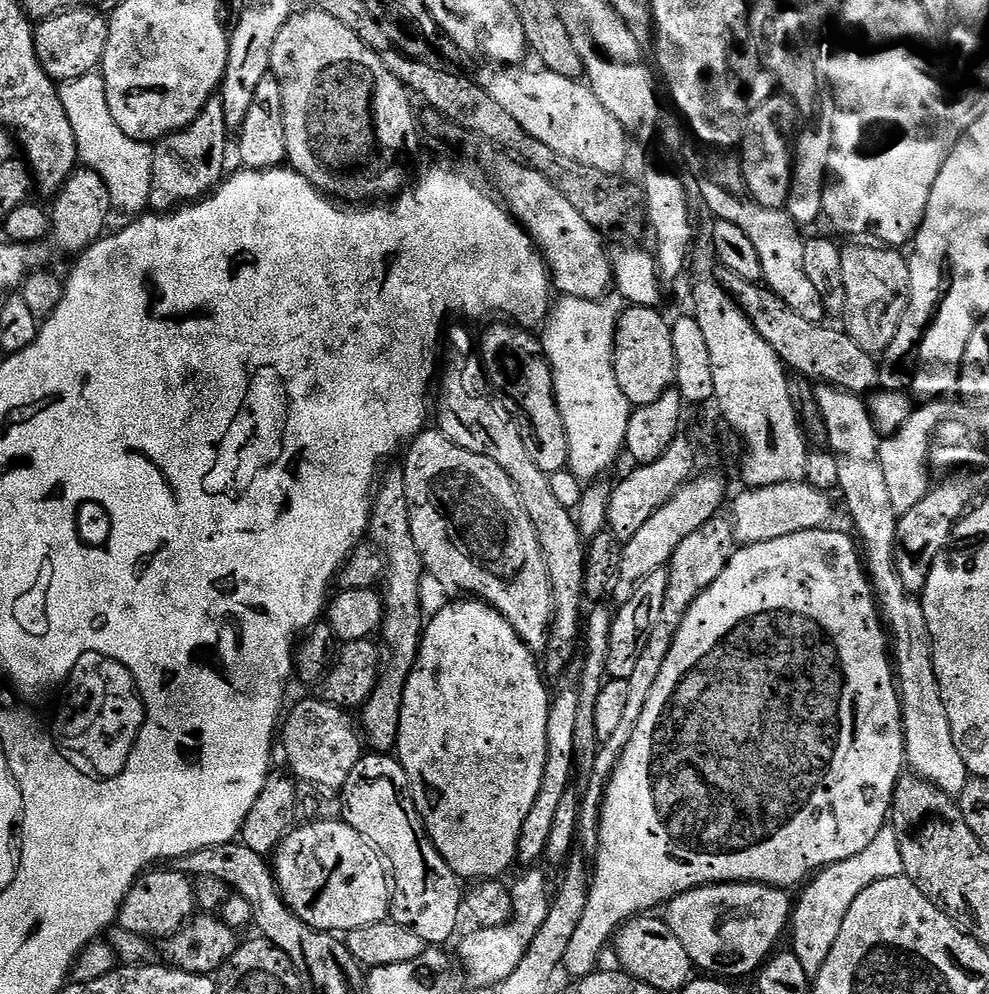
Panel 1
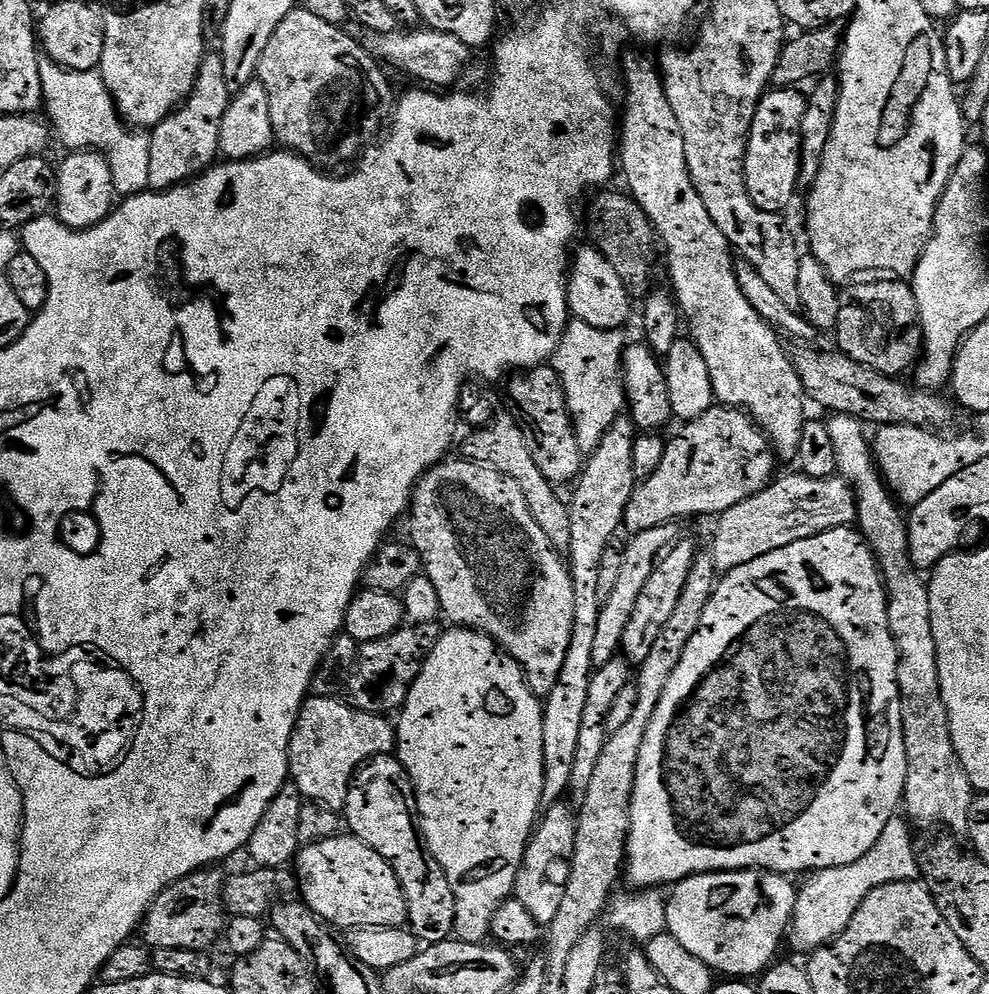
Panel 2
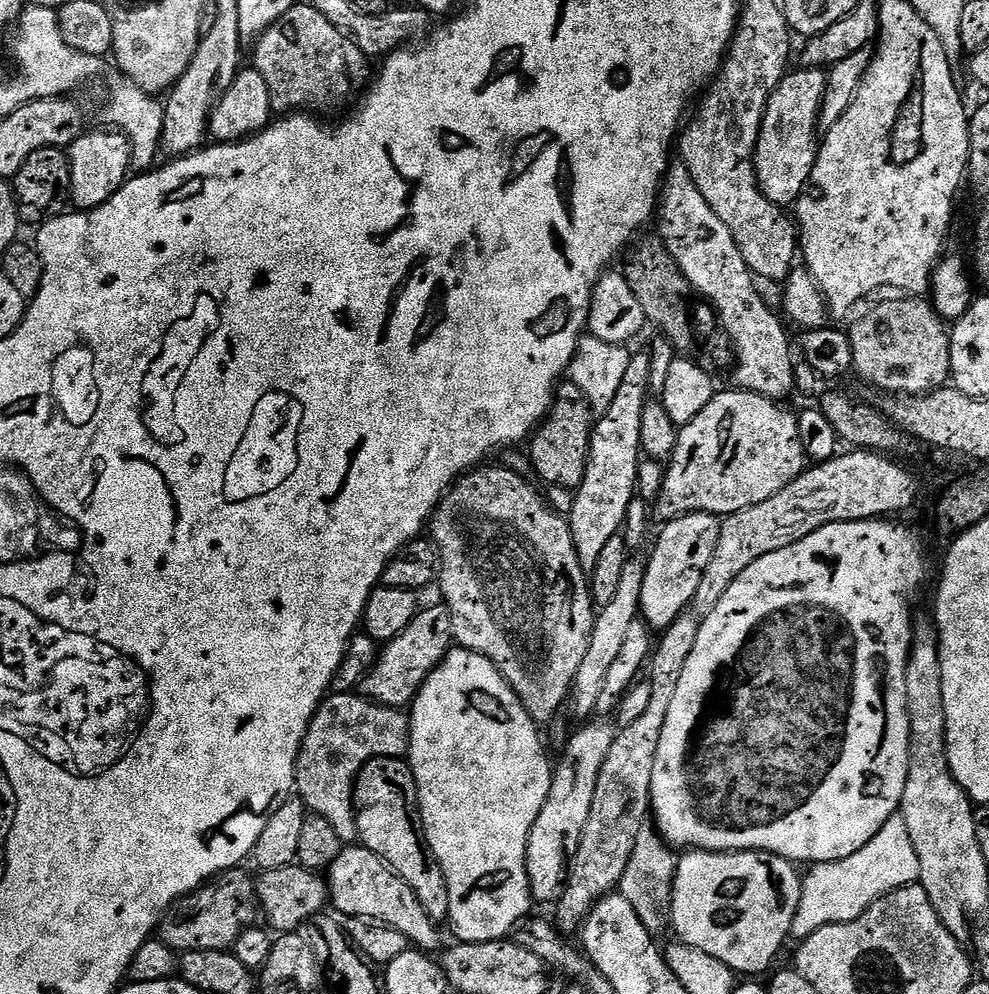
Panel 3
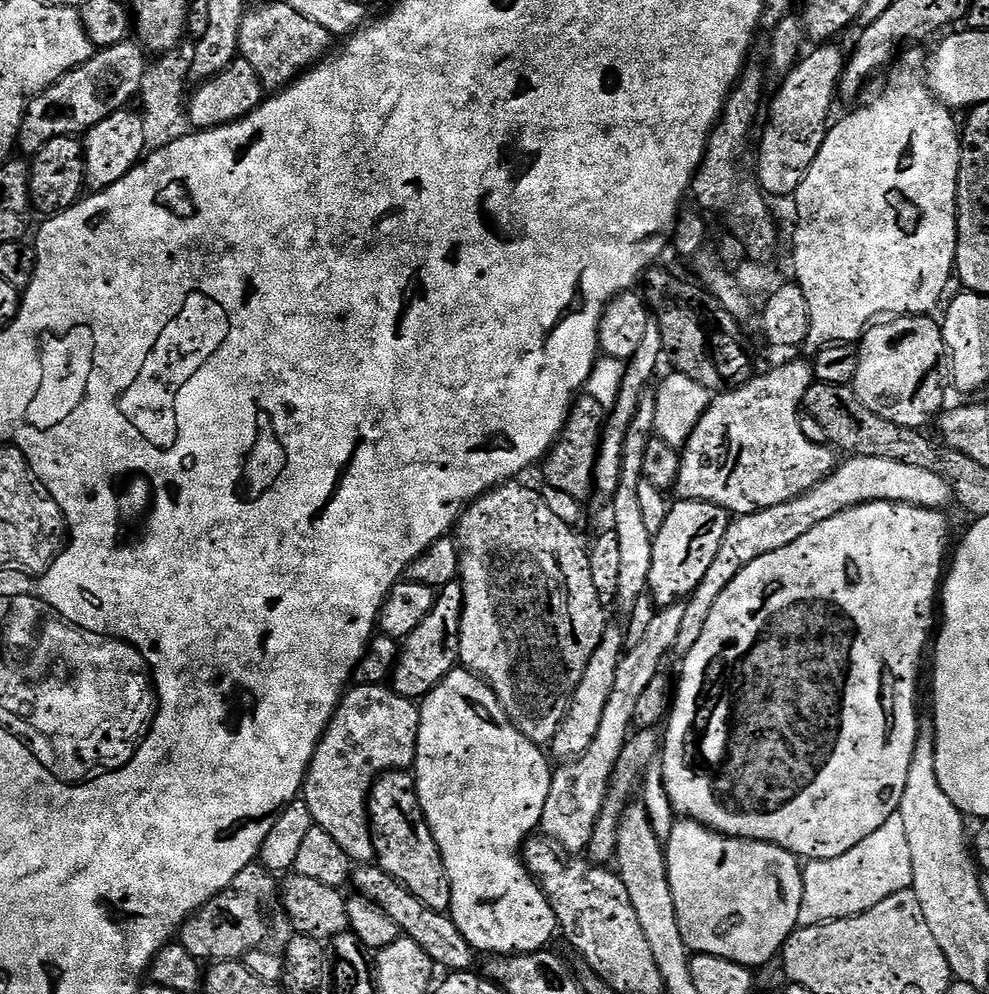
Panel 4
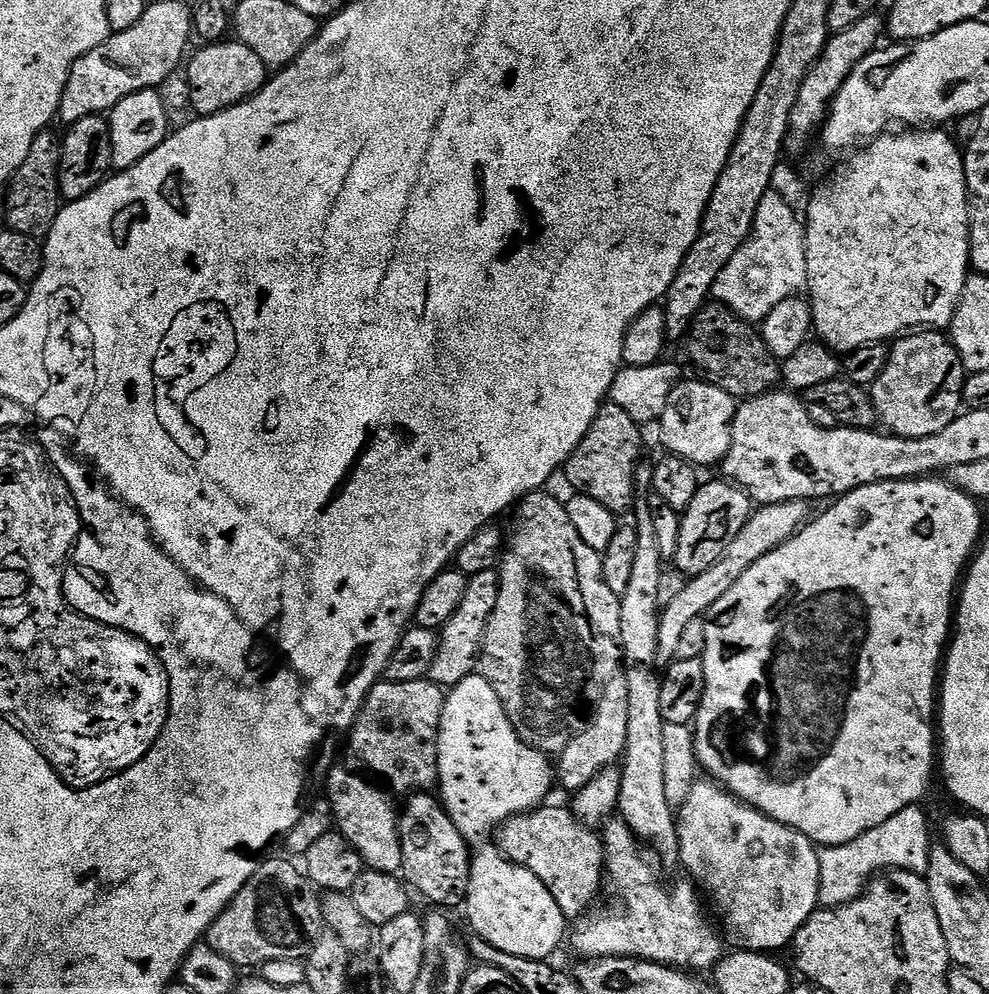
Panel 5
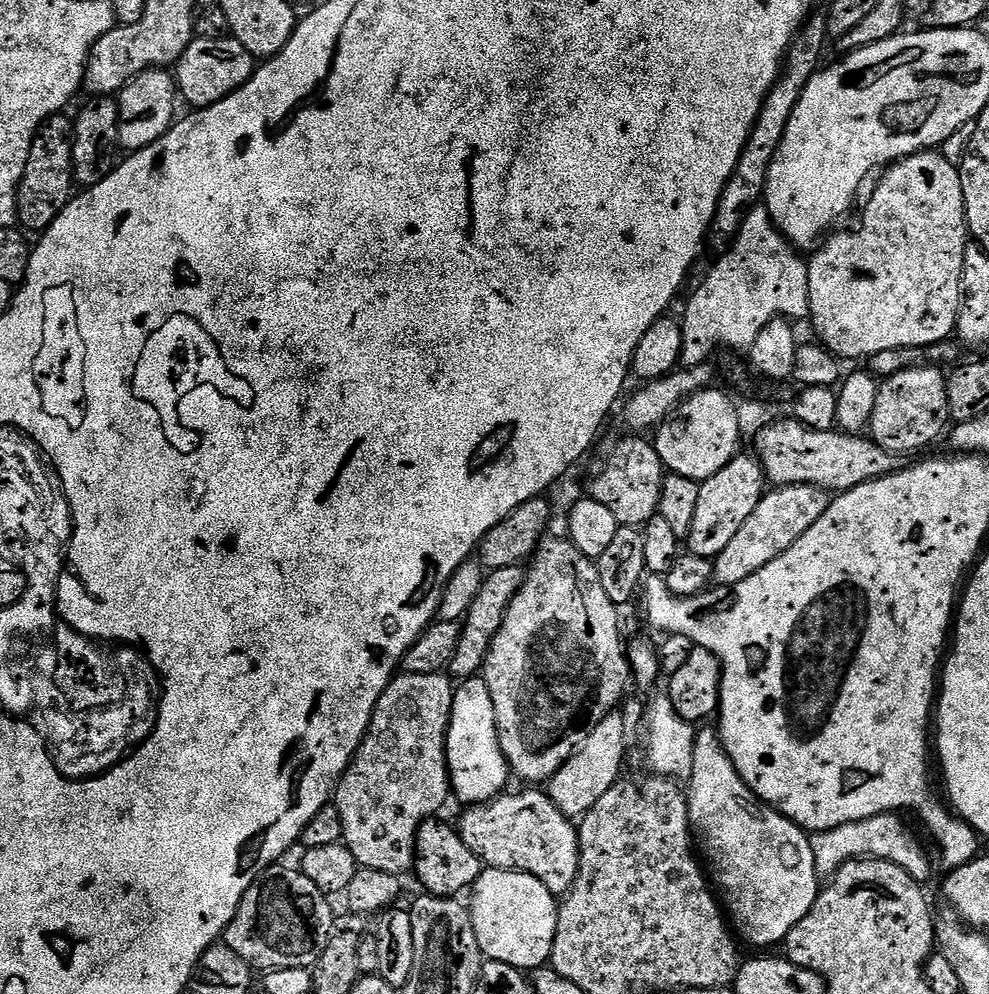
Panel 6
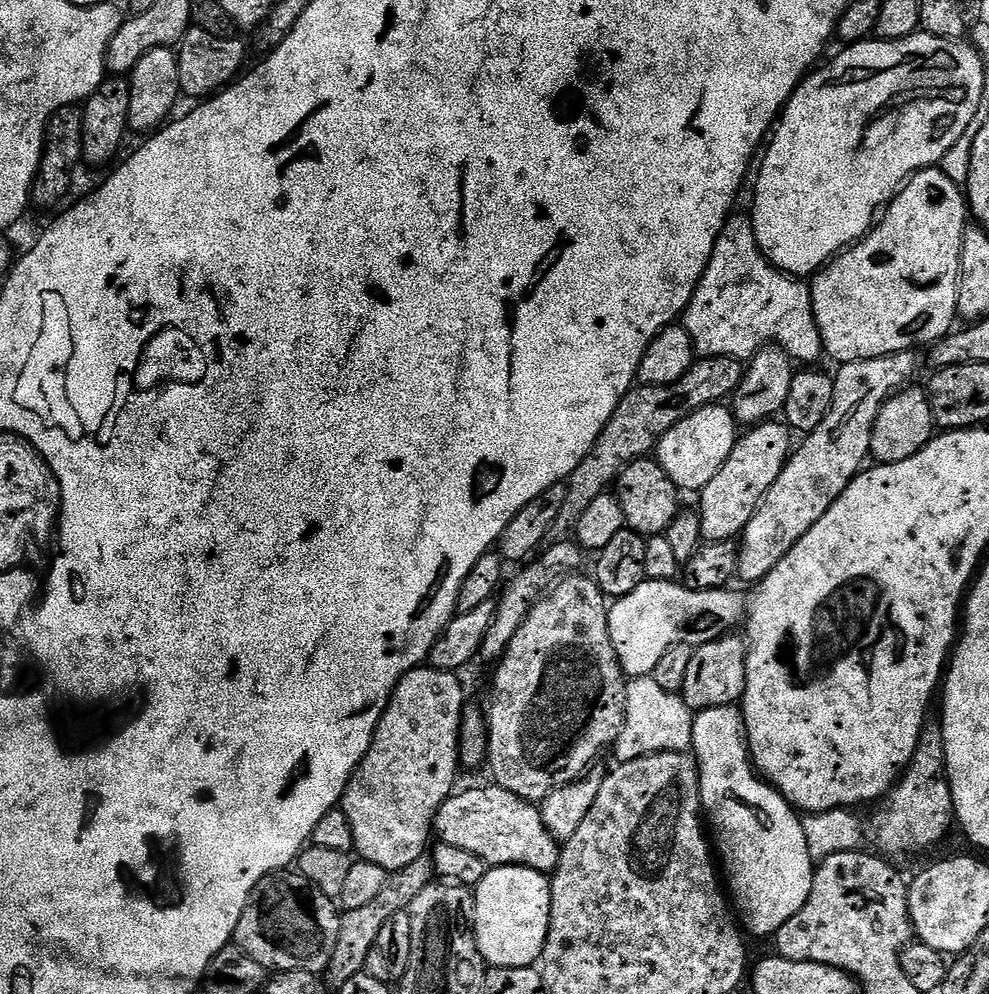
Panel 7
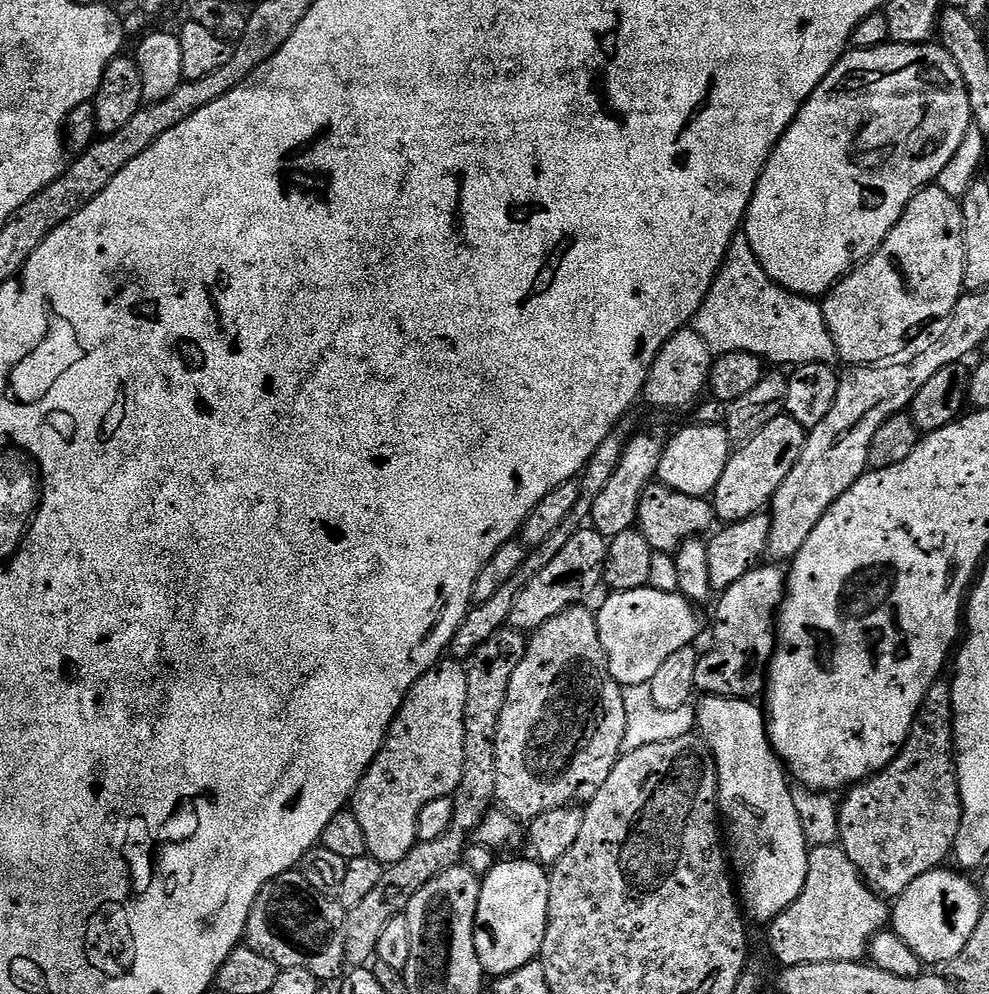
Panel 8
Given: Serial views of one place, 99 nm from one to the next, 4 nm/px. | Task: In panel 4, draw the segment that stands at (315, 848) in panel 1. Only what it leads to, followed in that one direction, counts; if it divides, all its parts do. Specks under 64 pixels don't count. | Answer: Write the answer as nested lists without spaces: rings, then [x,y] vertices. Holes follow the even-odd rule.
[[[379,866],[364,868],[361,872],[359,869],[355,873],[354,884],[360,887],[357,888],[359,895],[373,900],[383,912],[390,914],[390,918],[394,918],[394,922],[398,922],[401,933],[407,939],[418,942],[418,946],[422,946],[422,950],[426,950],[433,965],[440,967],[441,964],[442,967],[448,968],[444,970],[452,972],[466,972],[473,967],[474,949],[466,942],[466,938],[462,938],[462,934],[455,922],[452,921],[451,915],[428,909],[418,897]]]

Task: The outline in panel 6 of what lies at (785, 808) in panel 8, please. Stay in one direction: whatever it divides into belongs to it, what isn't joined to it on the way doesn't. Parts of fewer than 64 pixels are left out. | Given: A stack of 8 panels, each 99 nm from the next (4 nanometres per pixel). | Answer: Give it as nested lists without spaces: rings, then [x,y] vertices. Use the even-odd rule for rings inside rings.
[[[715,727],[703,728],[696,733],[693,772],[686,784],[688,823],[699,847],[700,844],[704,847],[703,859],[706,864],[708,859],[707,867],[710,869],[711,879],[718,892],[720,887],[719,895],[722,900],[724,895],[723,903],[734,928],[736,923],[735,931],[740,931],[750,943],[757,944],[760,948],[766,947],[767,944],[783,945],[790,930],[798,926],[798,922],[802,922],[806,914],[810,914],[822,887],[821,877],[816,875],[814,850],[809,833],[757,798],[744,785],[732,758],[720,745],[719,731]]]

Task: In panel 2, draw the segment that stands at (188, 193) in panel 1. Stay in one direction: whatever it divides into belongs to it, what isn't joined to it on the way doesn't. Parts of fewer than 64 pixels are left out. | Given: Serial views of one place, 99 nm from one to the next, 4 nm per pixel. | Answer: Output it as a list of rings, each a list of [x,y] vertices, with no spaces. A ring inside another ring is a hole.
[[[209,51],[200,63],[192,93],[187,96],[176,111],[171,112],[164,121],[151,129],[148,137],[150,142],[150,182],[148,188],[151,191],[163,192],[166,188],[184,184],[200,173],[207,172],[217,163],[218,157],[221,155],[220,127],[222,126],[222,118],[226,118],[228,103],[232,101],[233,95],[234,90],[226,82],[226,66],[222,62],[219,51]]]

